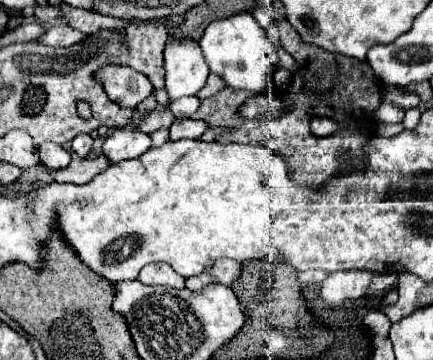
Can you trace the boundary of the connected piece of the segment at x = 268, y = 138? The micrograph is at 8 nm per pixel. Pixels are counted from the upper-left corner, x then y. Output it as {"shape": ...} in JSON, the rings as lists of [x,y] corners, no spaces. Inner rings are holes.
{"shape":[[[280,20],[278,30],[280,30],[282,48],[286,52],[290,52],[300,64],[300,70],[292,76],[290,84],[282,88],[286,94],[294,94],[294,96],[290,96],[290,100],[294,100],[290,104],[292,110],[288,110],[284,114],[286,120],[284,120],[284,116],[280,116],[280,118],[264,116],[258,120],[242,120],[240,116],[236,116],[236,110],[252,94],[234,92],[234,90],[230,92],[230,88],[224,88],[216,96],[202,100],[200,110],[192,118],[206,120],[210,124],[210,128],[214,128],[214,126],[234,128],[232,134],[220,136],[218,140],[220,142],[240,142],[240,144],[264,144],[270,152],[282,154],[286,158],[286,162],[292,170],[292,178],[296,182],[302,182],[308,186],[320,186],[330,176],[334,176],[336,172],[342,170],[340,162],[338,162],[340,154],[350,152],[352,158],[356,158],[354,164],[362,166],[362,158],[364,158],[362,144],[368,138],[368,132],[372,126],[370,126],[370,122],[354,122],[354,120],[368,118],[380,106],[382,84],[368,62],[350,60],[348,56],[340,56],[340,54],[330,54],[322,48],[302,42],[302,38],[290,26],[288,20]],[[314,116],[328,116],[328,118],[344,120],[344,124],[348,124],[348,128],[342,132],[336,132],[332,136],[318,138],[308,128],[308,120]]]}

